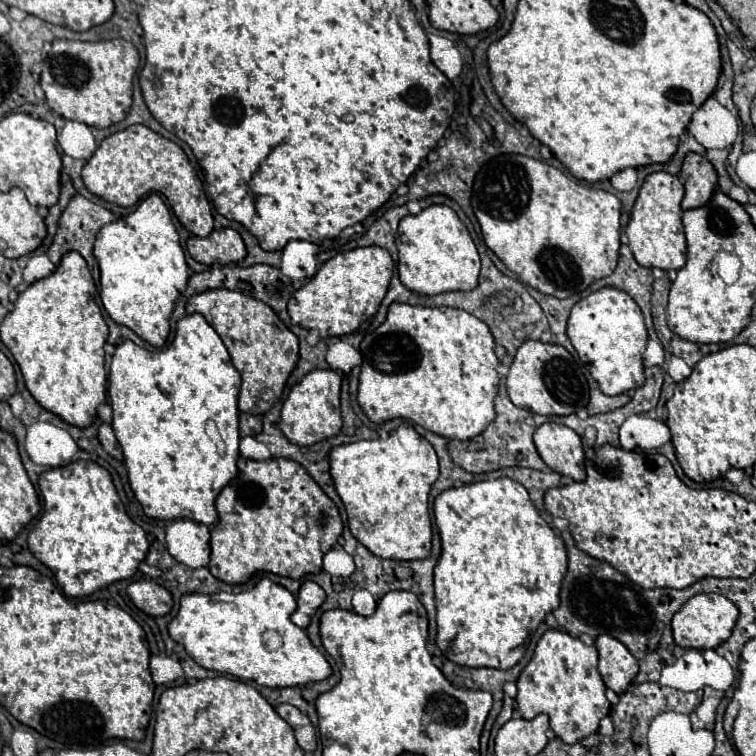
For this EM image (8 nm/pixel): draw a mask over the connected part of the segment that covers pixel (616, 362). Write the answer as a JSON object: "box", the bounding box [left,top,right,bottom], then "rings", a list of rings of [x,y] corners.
{"box":[567,287,647,395],"rings":[[[603,287],[575,303],[567,323],[567,335],[605,395],[621,395],[645,383],[643,353],[647,345],[647,327],[641,309],[625,291]]]}

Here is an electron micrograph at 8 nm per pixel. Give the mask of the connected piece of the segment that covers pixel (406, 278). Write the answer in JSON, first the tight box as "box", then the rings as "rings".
{"box":[396,205,479,295],"rings":[[[431,205],[419,215],[403,217],[398,226],[396,245],[399,279],[411,291],[439,295],[445,291],[471,291],[479,285],[479,253],[467,227],[447,205]]]}

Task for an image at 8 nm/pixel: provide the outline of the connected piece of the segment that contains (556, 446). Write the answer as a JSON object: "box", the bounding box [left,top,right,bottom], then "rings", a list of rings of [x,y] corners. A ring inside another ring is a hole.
{"box":[533,423,585,481],"rings":[[[543,423],[535,431],[533,441],[541,459],[553,471],[567,475],[573,481],[585,481],[583,445],[573,429],[561,423]]]}

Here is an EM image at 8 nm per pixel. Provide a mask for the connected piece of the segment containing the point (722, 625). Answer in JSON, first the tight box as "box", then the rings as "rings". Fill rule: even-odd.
{"box":[671,593,739,649],"rings":[[[699,593],[691,597],[673,617],[671,625],[673,625],[675,643],[685,649],[715,649],[729,639],[737,617],[739,609],[733,601],[725,599],[719,593]]]}

